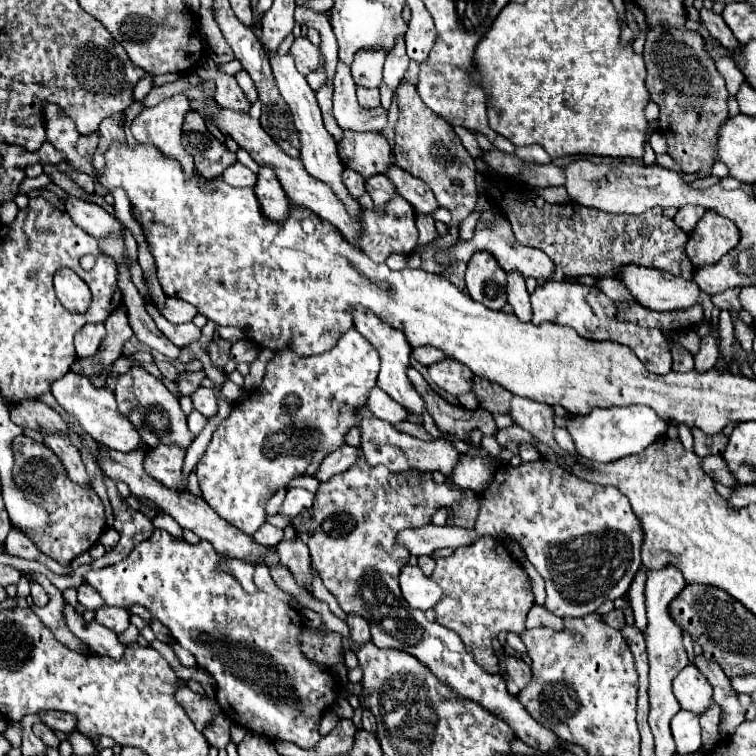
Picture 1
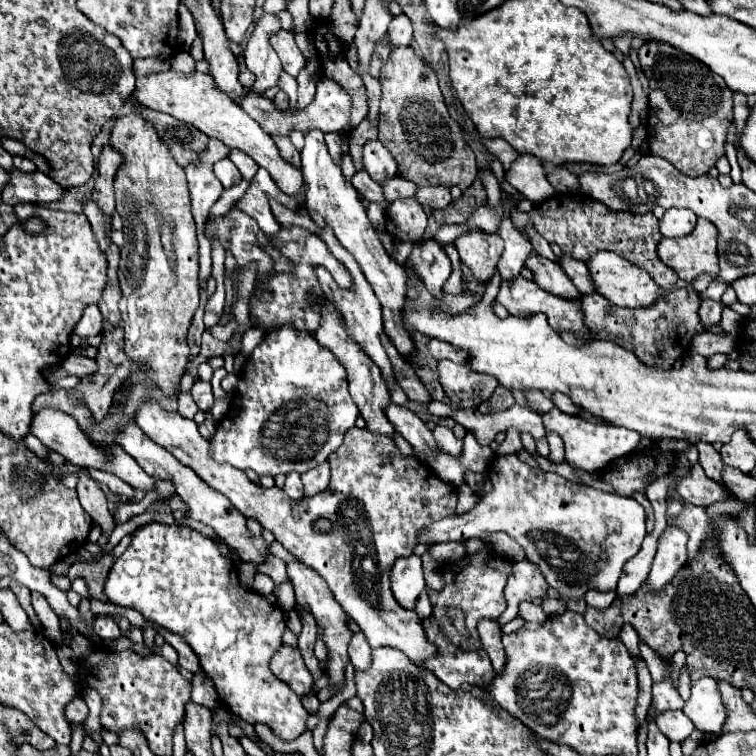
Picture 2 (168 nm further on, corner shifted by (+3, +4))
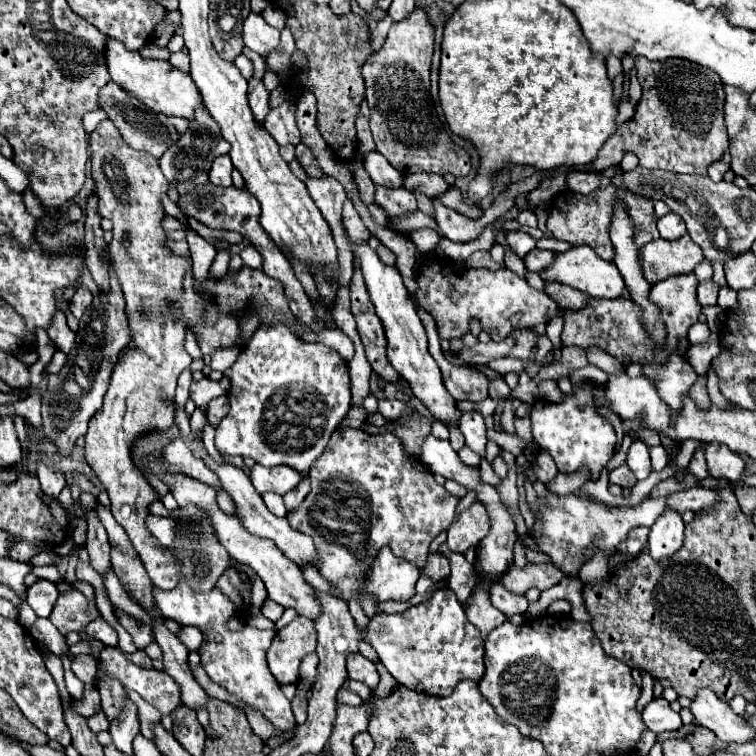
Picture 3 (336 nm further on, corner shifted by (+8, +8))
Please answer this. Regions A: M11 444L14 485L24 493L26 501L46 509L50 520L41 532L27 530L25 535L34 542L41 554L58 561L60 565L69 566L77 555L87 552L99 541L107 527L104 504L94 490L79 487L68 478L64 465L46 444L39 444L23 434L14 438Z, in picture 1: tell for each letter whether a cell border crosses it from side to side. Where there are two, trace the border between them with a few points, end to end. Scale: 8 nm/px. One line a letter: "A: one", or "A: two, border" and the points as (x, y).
A: one

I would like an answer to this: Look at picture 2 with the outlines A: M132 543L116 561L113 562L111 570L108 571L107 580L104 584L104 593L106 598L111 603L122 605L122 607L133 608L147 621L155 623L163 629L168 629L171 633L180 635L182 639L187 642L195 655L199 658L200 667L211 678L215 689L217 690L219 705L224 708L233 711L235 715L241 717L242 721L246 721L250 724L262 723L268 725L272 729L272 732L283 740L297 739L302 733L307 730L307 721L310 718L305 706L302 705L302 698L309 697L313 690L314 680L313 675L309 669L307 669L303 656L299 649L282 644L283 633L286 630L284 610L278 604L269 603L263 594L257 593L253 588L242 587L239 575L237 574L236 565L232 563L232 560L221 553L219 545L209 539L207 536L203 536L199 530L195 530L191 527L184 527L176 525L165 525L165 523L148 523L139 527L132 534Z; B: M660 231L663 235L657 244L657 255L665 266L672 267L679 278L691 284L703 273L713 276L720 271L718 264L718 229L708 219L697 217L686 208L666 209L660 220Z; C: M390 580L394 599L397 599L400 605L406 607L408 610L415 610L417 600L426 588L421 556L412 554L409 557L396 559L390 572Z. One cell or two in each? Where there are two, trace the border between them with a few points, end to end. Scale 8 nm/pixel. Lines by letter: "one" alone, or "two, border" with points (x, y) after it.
A: two, border (282, 644), (270, 659), (270, 670), (302, 697)
B: two, border (698, 217), (693, 228), (687, 234), (678, 237), (663, 237)
C: one

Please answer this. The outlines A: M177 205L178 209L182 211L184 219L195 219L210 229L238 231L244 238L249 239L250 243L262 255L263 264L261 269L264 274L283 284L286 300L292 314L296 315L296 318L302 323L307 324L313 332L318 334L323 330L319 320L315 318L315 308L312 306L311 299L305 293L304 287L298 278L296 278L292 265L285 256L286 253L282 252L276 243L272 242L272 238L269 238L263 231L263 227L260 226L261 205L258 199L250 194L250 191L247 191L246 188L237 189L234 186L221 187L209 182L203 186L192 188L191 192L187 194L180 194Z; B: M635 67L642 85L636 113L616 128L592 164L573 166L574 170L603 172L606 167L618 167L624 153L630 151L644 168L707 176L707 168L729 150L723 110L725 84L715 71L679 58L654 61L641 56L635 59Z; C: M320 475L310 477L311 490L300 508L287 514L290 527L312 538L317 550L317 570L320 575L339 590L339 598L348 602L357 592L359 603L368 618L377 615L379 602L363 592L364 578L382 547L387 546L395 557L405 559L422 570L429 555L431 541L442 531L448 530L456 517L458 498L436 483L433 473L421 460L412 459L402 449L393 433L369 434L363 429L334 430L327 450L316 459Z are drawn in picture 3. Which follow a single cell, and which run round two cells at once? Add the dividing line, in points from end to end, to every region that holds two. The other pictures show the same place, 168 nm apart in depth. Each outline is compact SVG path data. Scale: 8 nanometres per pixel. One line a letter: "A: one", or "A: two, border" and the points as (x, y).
A: one
B: one
C: one

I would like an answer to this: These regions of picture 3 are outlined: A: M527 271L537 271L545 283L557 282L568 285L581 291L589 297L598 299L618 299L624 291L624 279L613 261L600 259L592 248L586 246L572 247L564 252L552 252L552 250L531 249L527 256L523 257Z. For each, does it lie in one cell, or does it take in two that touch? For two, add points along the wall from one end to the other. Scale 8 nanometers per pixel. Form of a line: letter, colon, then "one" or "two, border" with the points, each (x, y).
A: two, border (557, 252), (550, 264), (538, 271)

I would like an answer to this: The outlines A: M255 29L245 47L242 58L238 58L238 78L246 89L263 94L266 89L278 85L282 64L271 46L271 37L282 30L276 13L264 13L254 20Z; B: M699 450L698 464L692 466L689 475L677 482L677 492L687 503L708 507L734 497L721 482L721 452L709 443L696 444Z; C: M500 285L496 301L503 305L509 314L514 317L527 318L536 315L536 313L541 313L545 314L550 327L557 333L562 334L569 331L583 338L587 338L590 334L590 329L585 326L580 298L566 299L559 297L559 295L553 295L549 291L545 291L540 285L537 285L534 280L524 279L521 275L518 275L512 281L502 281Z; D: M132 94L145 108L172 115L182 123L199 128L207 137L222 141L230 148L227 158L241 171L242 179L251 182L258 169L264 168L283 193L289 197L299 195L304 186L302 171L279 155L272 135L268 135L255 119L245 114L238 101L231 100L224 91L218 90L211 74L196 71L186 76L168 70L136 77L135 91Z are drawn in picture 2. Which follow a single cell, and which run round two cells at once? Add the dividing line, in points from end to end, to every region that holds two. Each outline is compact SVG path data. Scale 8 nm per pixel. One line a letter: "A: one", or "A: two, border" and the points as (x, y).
A: two, border (242, 58), (243, 64), (253, 75), (252, 88)
B: two, border (698, 463), (708, 476), (720, 482)
C: one
D: two, border (230, 148), (238, 148), (245, 152), (260, 167)

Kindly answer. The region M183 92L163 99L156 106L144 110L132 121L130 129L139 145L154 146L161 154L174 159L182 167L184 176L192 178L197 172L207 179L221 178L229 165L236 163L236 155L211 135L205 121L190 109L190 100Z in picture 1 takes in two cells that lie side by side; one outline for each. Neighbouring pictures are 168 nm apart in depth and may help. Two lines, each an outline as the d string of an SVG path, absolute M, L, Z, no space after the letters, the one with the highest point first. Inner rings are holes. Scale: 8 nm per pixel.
M181 92L163 99L156 106L144 108L138 117L132 121L130 129L132 129L132 135L139 145L154 146L161 154L166 155L169 159L174 159L182 167L185 177L192 178L195 172L195 163L181 143L182 122L190 109L190 100L186 96Z
M193 111L182 122L181 143L195 163L195 172L207 179L221 178L229 165L236 163L236 155L211 135L205 121Z

